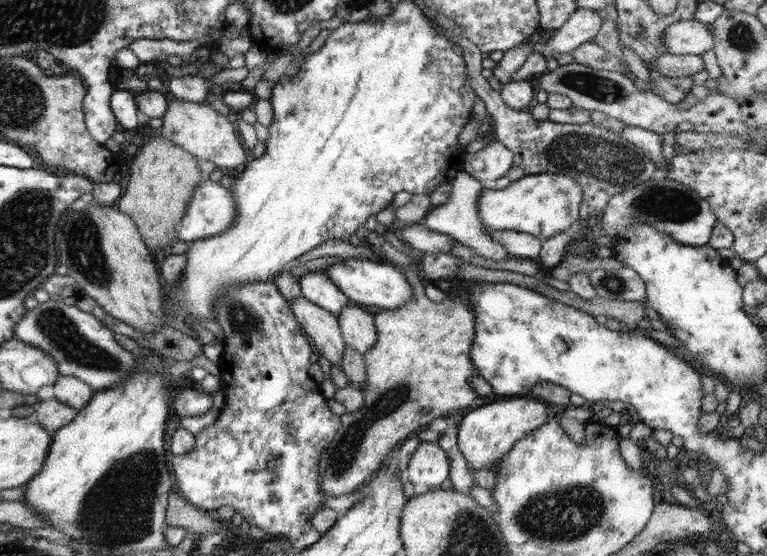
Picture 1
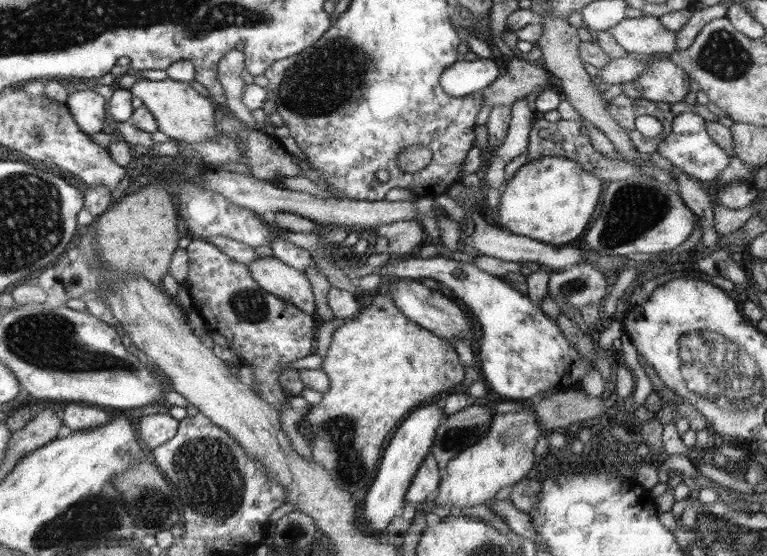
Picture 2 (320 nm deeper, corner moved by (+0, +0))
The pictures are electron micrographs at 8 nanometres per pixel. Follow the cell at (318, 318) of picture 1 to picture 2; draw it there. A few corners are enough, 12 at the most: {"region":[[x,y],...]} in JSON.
{"region":[[274,255],[247,267],[260,288],[315,314],[311,282]]}

